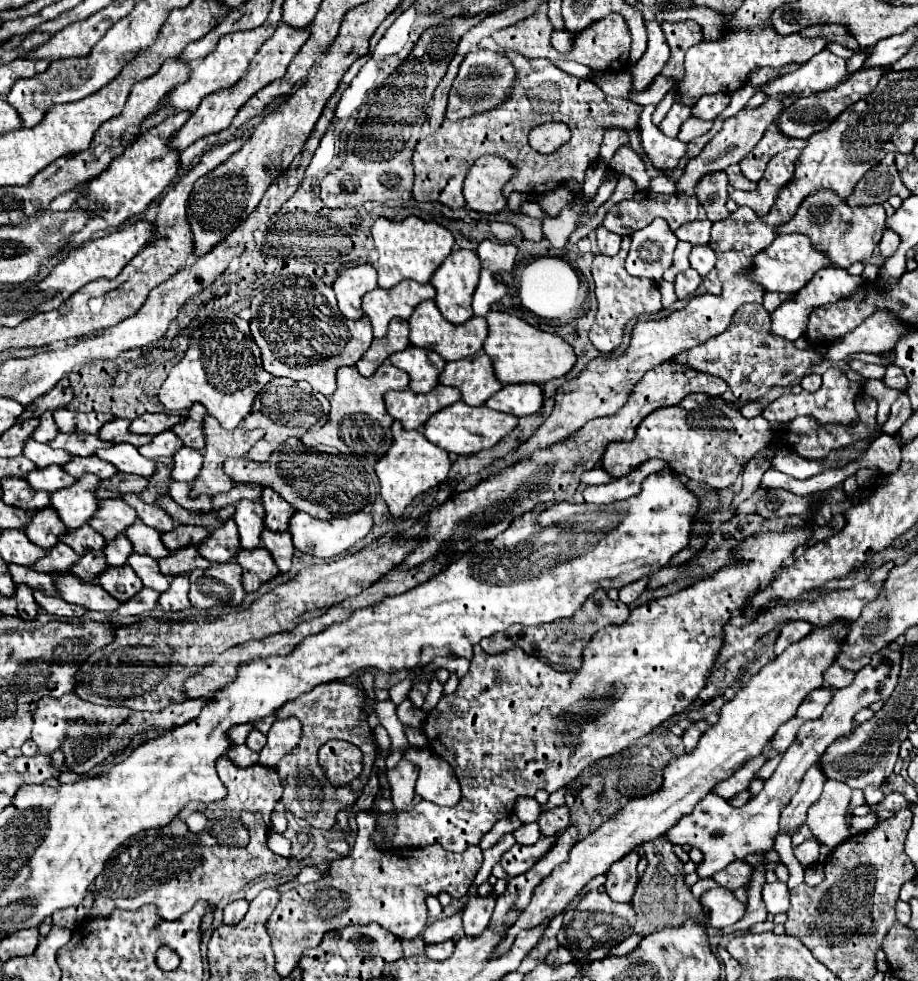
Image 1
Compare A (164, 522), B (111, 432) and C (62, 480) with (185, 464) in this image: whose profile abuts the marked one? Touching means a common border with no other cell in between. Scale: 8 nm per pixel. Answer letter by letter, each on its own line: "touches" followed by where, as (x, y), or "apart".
A: apart
B: apart
C: apart

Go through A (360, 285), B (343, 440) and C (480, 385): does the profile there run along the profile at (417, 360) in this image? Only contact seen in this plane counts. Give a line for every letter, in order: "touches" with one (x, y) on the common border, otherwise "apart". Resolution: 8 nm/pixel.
A: apart
B: touches (402, 370)
C: touches (441, 372)

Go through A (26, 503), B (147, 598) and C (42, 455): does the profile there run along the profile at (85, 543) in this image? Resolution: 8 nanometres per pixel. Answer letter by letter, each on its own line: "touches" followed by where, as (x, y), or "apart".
A: apart
B: apart
C: apart

